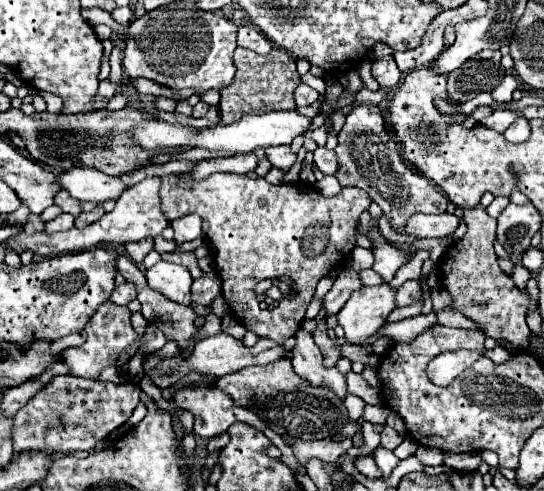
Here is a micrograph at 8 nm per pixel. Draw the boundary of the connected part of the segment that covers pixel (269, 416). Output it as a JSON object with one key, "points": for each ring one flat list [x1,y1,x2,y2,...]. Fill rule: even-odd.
{"points":[[287,358,267,366,249,366,235,374,221,376,215,384,237,404,257,412,257,416,281,436,293,436,301,440,323,440,341,432,349,420,343,402,337,400,337,396,333,396,329,388,315,388,311,384,305,384,305,380,301,380,301,376,293,372,291,360],[251,394,257,396,255,404,251,404]]}

